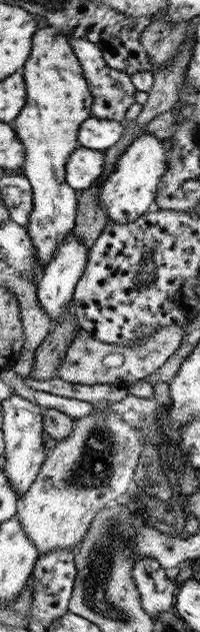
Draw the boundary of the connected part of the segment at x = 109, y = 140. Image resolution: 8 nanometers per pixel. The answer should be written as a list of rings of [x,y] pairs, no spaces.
[[[91,117],[81,125],[80,146],[103,152],[120,143],[121,133],[123,127],[117,121]]]

